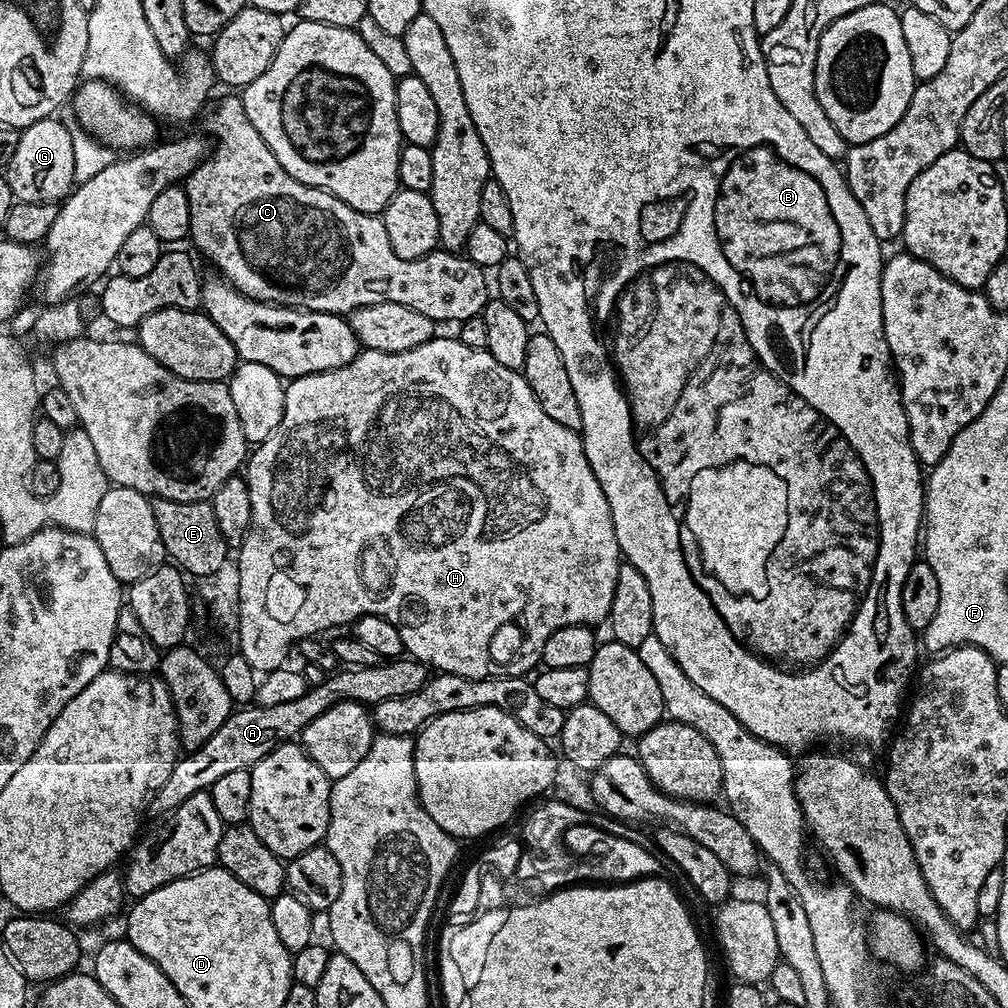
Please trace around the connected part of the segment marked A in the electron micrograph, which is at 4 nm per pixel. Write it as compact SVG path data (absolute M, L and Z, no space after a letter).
M388 658L374 666L365 668L341 667L331 673L321 684L313 683L302 698L294 698L294 702L282 702L278 706L240 706L231 716L202 742L193 752L181 755L176 761L174 770L161 783L158 794L152 797L150 812L156 816L167 817L176 811L190 794L198 794L211 789L222 774L230 774L234 770L251 770L270 750L295 741L318 714L330 710L343 700L353 700L365 706L374 706L386 698L402 698L406 694L414 694L430 679L427 664L411 658Z

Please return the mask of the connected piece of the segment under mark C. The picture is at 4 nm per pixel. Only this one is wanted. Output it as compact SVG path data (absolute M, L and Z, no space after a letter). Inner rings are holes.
M236 94L228 95L232 96L222 97L216 105L213 103L207 109L209 112L208 117L206 117L207 112L203 117L203 120L205 119L203 131L214 141L214 147L211 149L208 159L203 160L189 174L187 180L183 181L182 187L190 202L190 230L188 231L190 244L193 244L220 271L217 273L232 287L237 288L243 296L249 296L251 300L261 300L267 304L281 304L283 308L299 308L305 312L351 314L356 308L374 306L378 302L398 302L398 306L410 306L410 310L418 310L418 314L426 314L426 318L437 322L443 322L443 320L461 322L483 313L490 299L490 280L489 277L488 280L484 277L487 276L485 269L479 268L474 261L468 259L467 255L443 250L437 250L413 260L398 258L398 254L394 254L394 246L390 246L386 226L379 215L354 210L334 194L290 178L290 174L286 174L286 170L282 170L278 158L274 158L270 146L266 146L266 142L262 142L262 134L258 134L258 130L254 130L254 126L250 122L250 118L246 118L243 99Z

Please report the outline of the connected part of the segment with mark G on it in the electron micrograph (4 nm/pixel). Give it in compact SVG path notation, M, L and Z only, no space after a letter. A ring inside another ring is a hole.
M49 118L23 129L18 138L18 150L14 150L14 158L8 163L6 179L16 200L47 204L63 201L78 180L74 174L72 128L64 125L60 118Z

